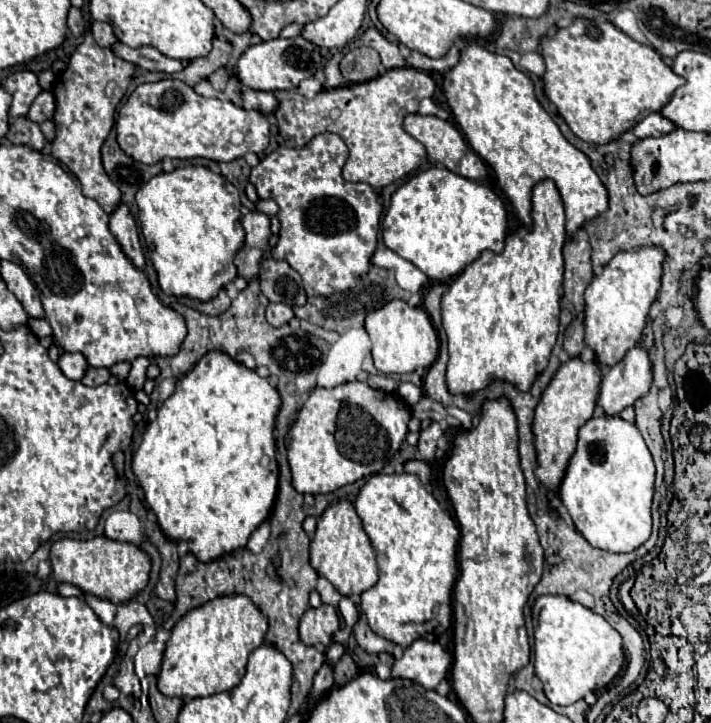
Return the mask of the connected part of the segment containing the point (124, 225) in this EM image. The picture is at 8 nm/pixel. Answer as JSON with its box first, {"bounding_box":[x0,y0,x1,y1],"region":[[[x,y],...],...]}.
{"bounding_box":[109,204,145,268],"region":[[[119,204],[111,216],[109,216],[109,228],[115,234],[115,238],[119,240],[123,252],[131,258],[131,262],[137,268],[145,266],[145,258],[143,258],[143,250],[139,244],[139,234],[137,234],[137,226],[135,226],[135,218],[131,216],[127,204]]]}

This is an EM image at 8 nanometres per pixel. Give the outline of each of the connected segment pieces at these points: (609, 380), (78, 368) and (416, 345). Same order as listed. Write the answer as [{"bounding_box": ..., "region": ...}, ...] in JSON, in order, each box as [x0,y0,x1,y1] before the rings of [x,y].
[{"bounding_box":[597,346,651,416],"region":[[[635,346],[619,364],[603,374],[597,408],[603,408],[607,416],[619,416],[623,408],[649,392],[651,380],[649,356],[641,346]]]},{"bounding_box":[57,354,87,380],"region":[[[61,354],[57,360],[57,366],[71,380],[81,380],[83,372],[87,370],[87,362],[83,354]]]},{"bounding_box":[365,300,439,374],"region":[[[391,300],[385,302],[381,308],[373,310],[365,318],[365,330],[371,338],[371,352],[375,368],[383,374],[405,374],[417,368],[429,368],[439,350],[435,328],[421,306],[409,306],[405,300]]]}]

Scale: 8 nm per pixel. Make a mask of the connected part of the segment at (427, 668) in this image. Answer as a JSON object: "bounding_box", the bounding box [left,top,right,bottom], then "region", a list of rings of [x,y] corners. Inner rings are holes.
{"bounding_box":[391,638,451,690],"region":[[[419,638],[405,650],[401,660],[395,660],[391,674],[393,678],[409,678],[423,688],[435,690],[437,684],[447,676],[449,666],[451,654],[439,642]]]}

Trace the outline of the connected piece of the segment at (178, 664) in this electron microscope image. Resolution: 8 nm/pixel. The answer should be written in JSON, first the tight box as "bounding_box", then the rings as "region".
{"bounding_box":[157,594,269,698],"region":[[[243,594],[217,596],[203,606],[189,610],[171,630],[161,662],[157,686],[165,696],[201,698],[235,688],[249,654],[265,642],[269,622],[261,610]]]}

